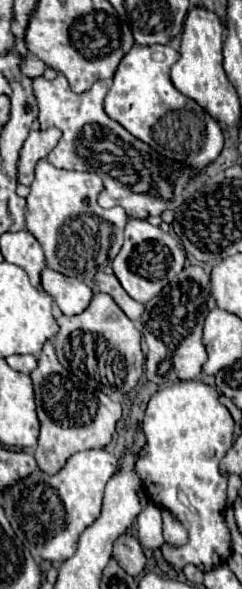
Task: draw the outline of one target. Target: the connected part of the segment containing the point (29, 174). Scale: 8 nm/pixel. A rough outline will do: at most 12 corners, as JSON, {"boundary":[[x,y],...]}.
{"boundary":[[59,128],[31,130],[19,152],[19,184],[29,186],[35,164],[59,142]]}

